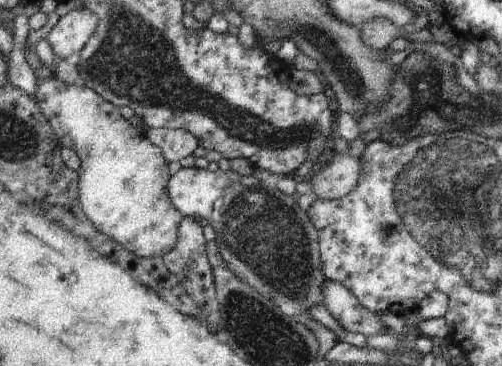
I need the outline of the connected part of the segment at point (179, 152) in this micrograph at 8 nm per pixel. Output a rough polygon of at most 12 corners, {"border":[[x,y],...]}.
{"border":[[150,129],[146,135],[162,147],[170,165],[200,147],[188,129]]}

